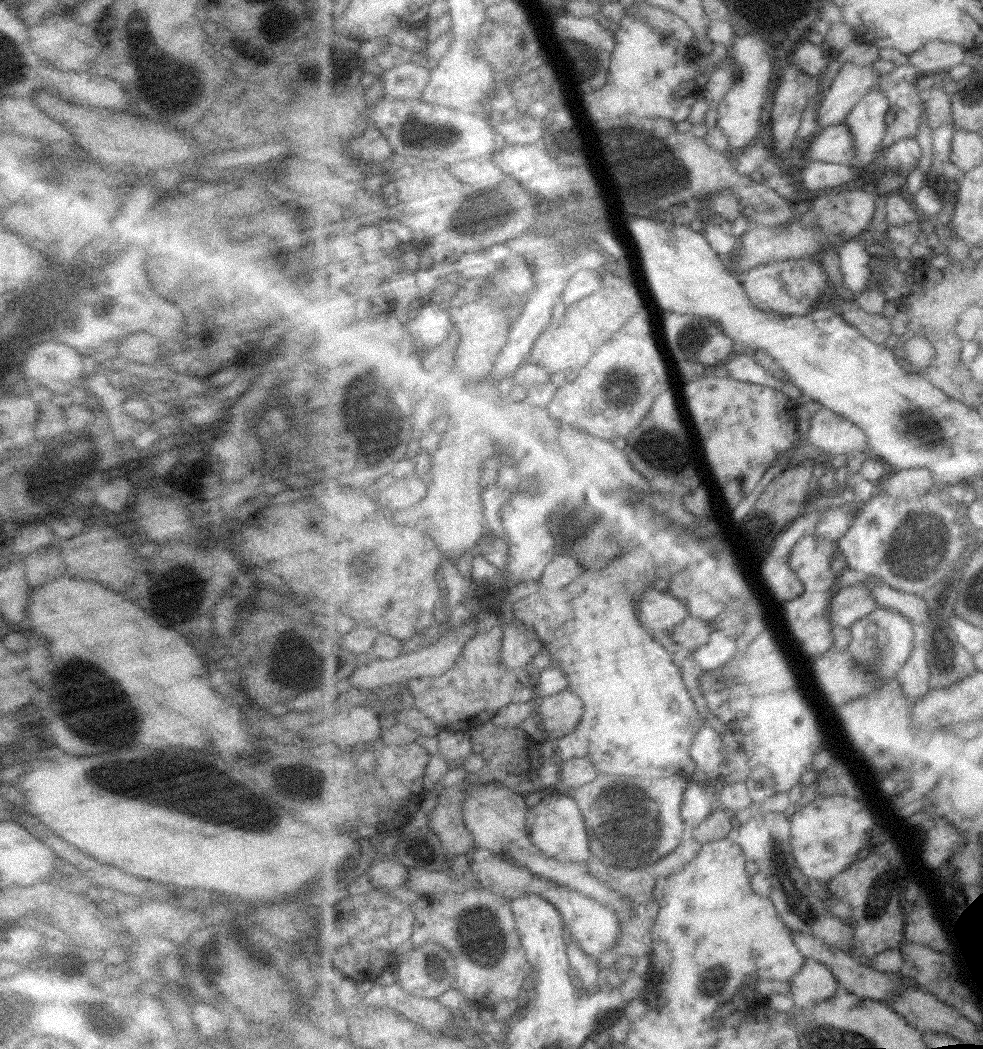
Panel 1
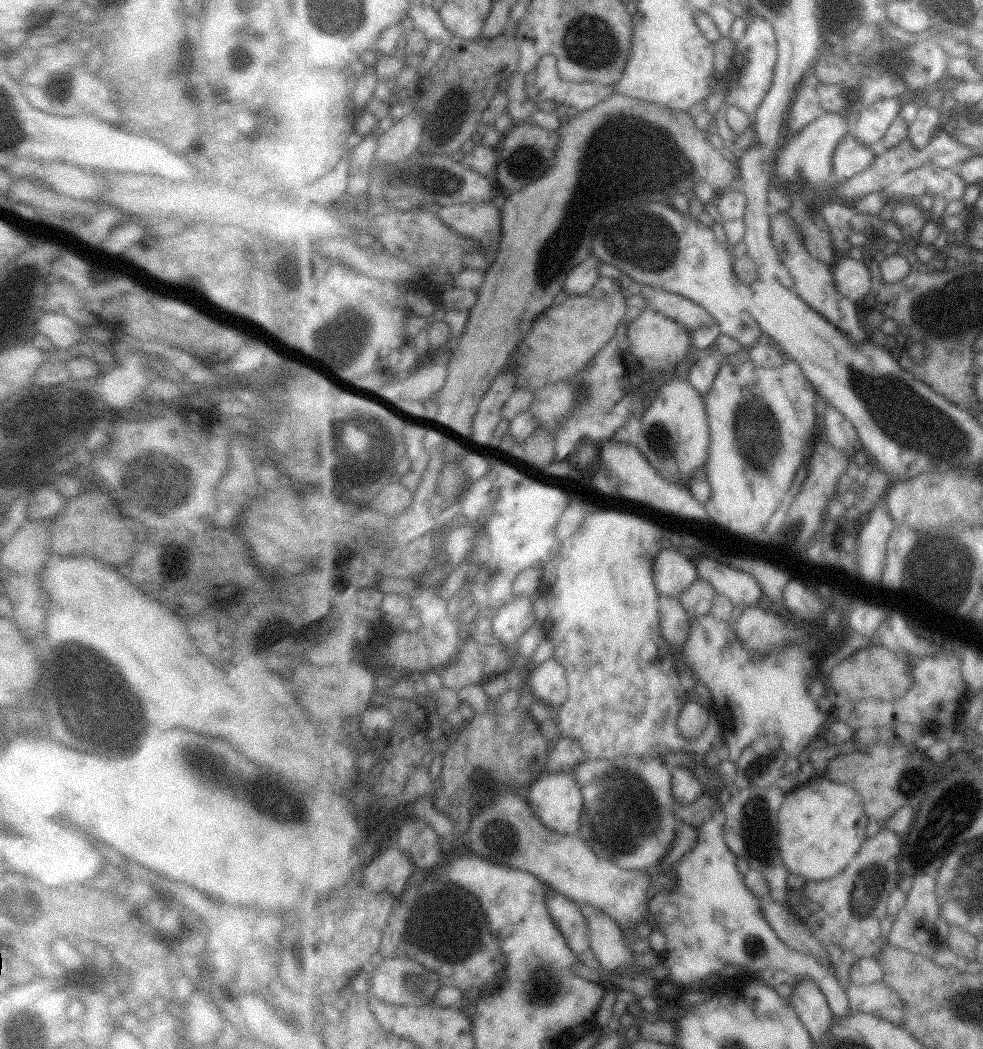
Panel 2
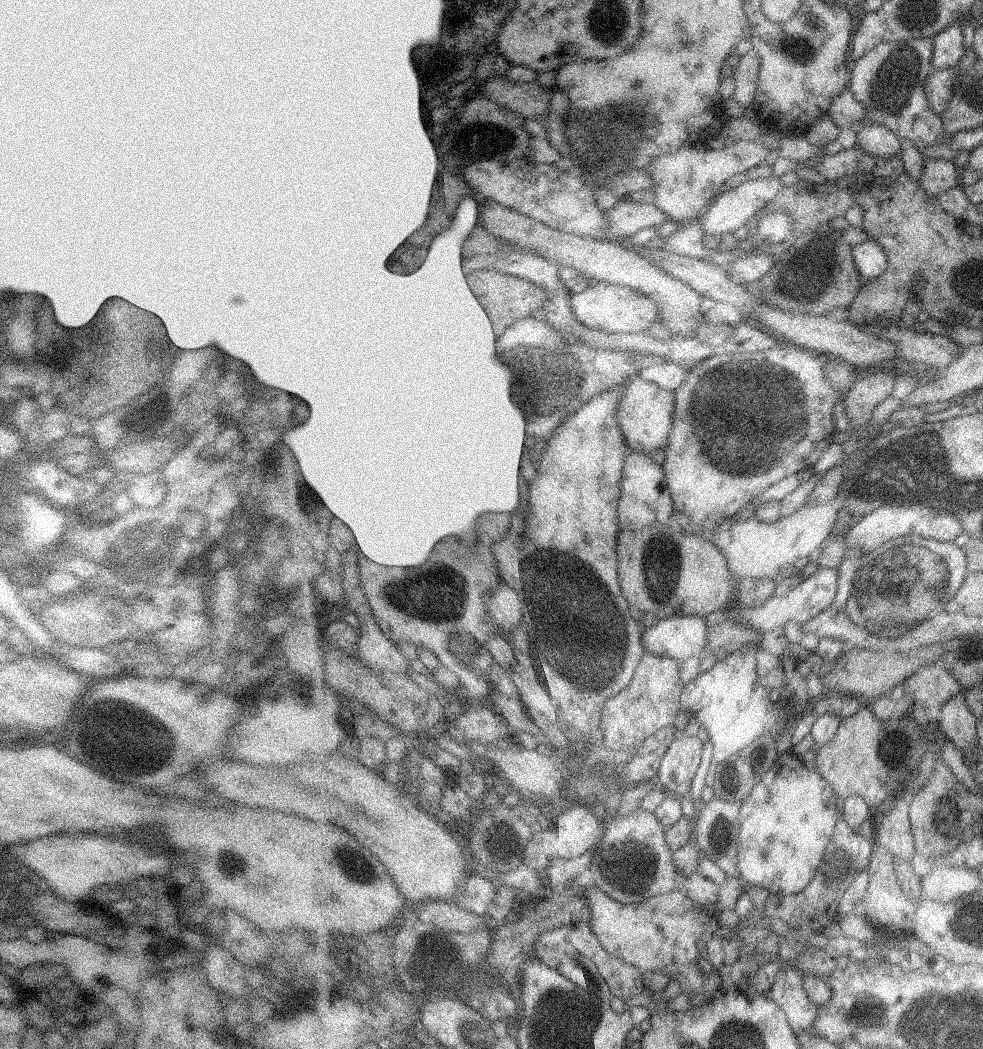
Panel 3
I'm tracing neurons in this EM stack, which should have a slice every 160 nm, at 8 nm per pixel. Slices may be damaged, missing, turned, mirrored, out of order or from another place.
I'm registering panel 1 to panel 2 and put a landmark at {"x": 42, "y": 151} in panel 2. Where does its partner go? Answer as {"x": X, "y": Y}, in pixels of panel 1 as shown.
{"x": 54, "y": 108}

